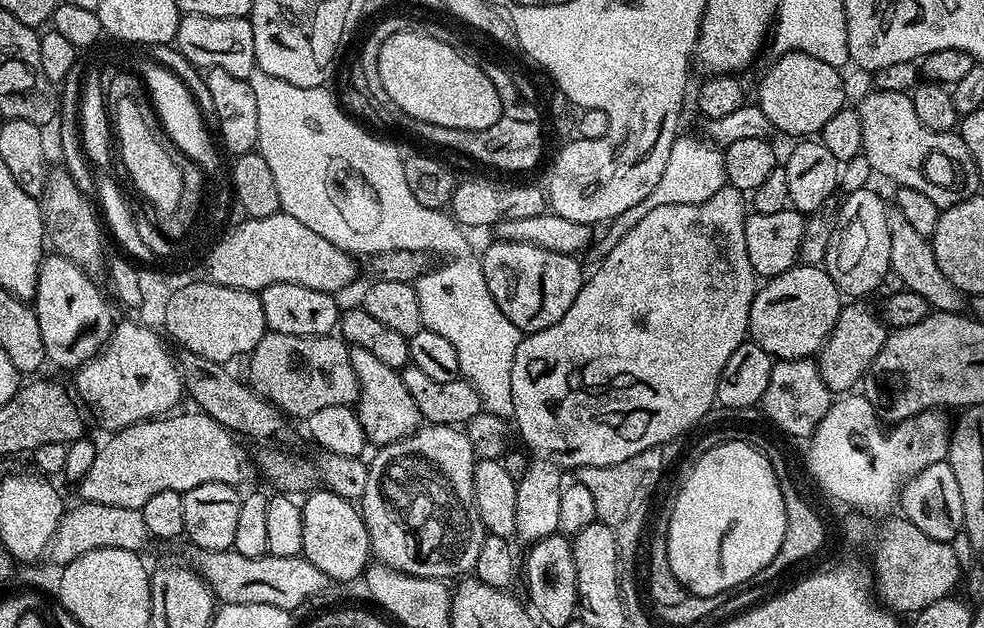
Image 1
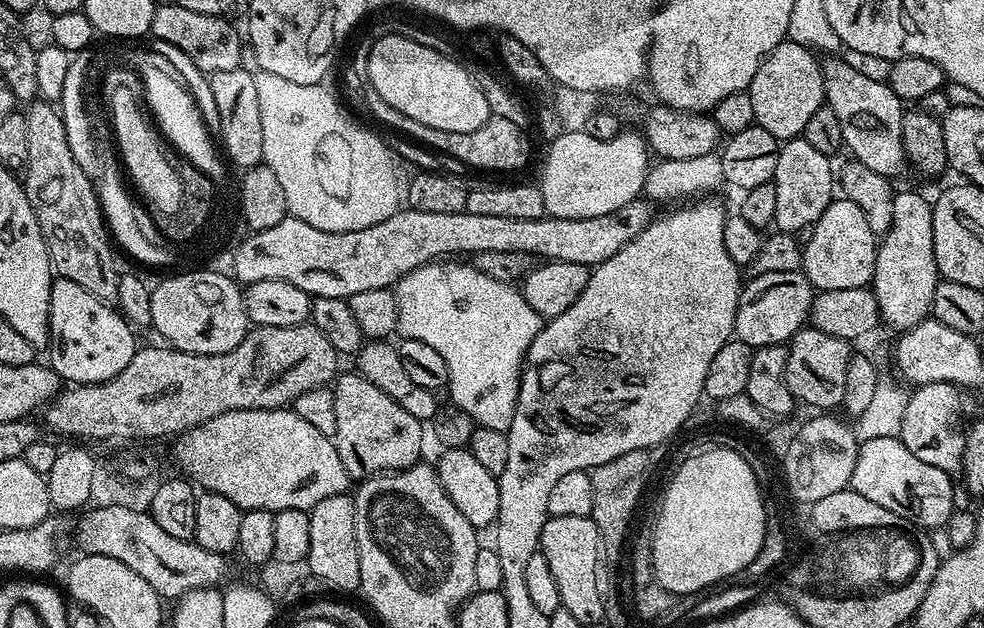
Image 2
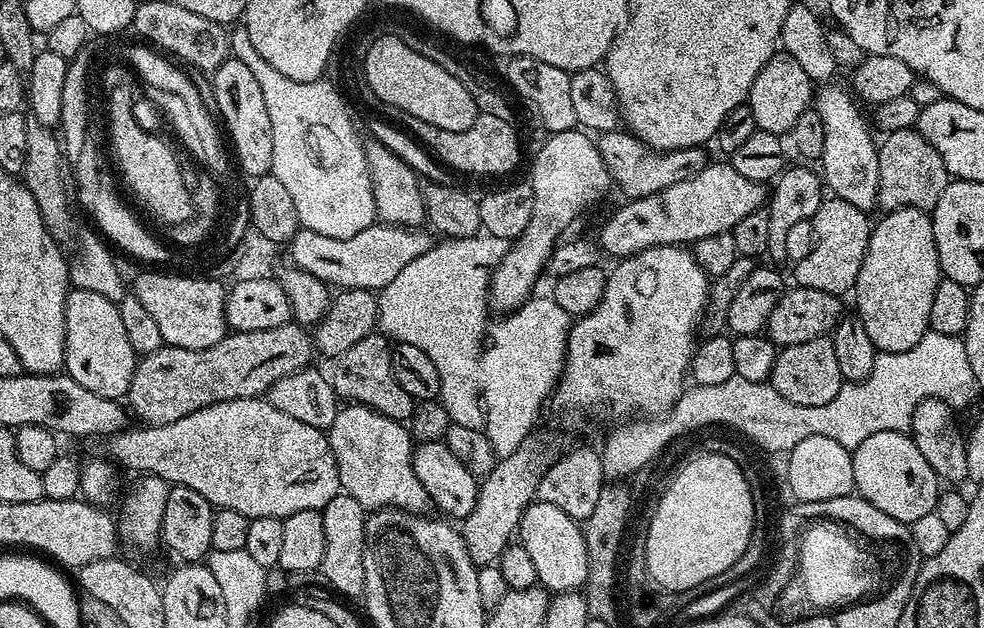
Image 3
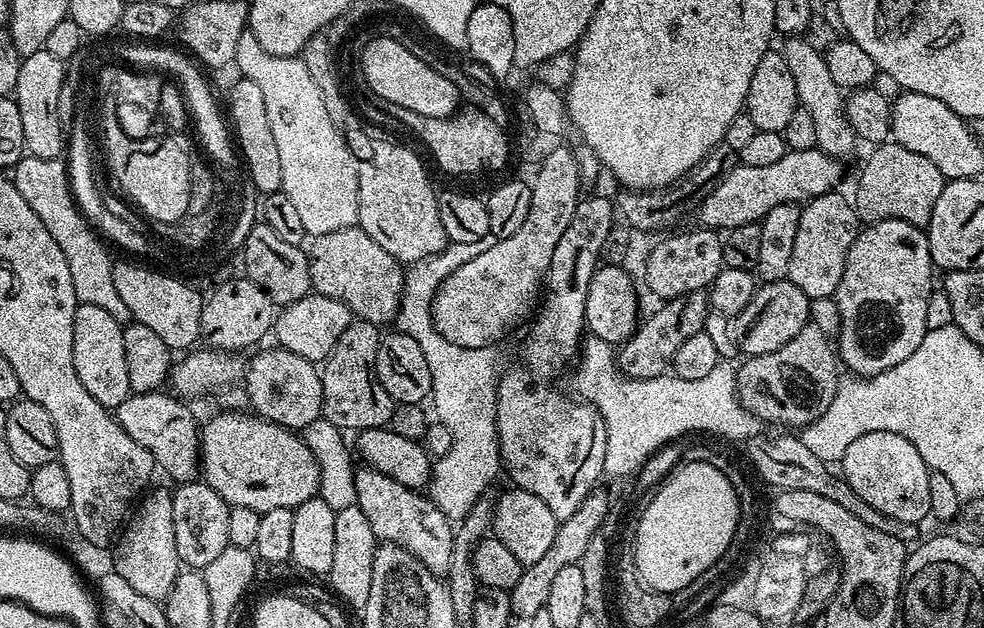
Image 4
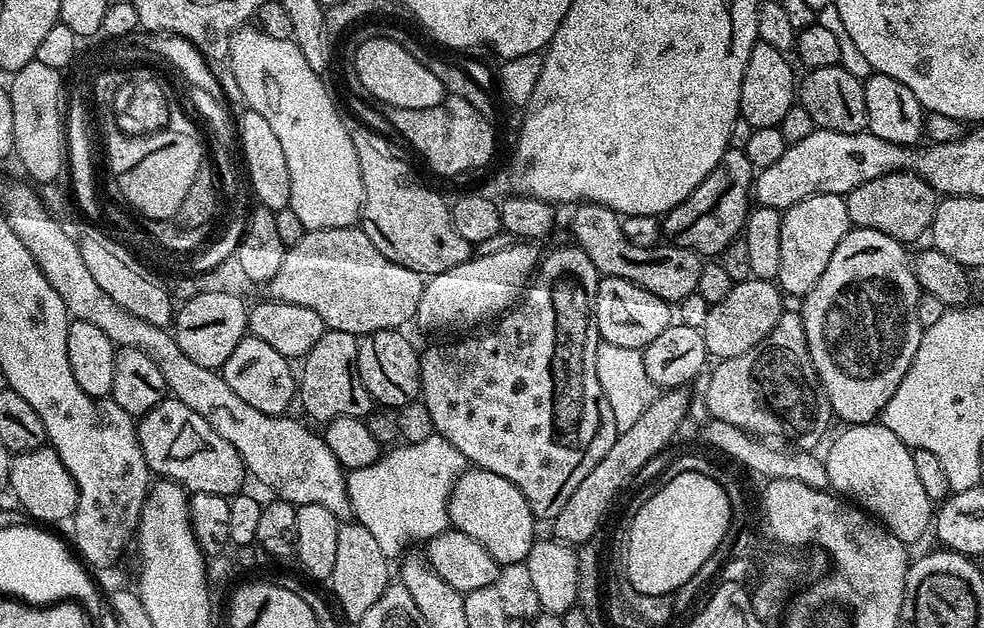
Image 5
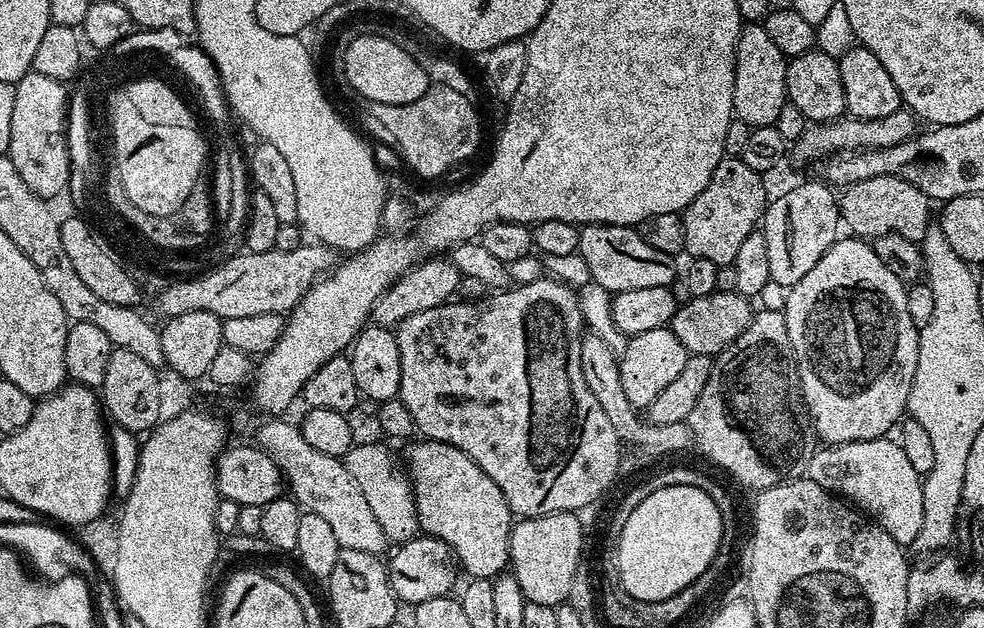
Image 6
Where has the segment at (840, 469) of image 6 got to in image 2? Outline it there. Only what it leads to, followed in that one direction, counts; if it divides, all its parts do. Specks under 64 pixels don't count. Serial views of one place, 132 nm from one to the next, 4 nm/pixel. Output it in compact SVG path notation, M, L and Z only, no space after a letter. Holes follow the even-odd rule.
M895 436L870 438L859 445L850 487L853 492L862 494L862 498L870 498L870 502L875 502L877 506L882 506L902 518L914 521L918 528L925 530L943 529L954 511L952 480L944 472L947 471L939 464L922 462L918 458L914 458L914 454L910 454L910 450L906 450L906 446Z

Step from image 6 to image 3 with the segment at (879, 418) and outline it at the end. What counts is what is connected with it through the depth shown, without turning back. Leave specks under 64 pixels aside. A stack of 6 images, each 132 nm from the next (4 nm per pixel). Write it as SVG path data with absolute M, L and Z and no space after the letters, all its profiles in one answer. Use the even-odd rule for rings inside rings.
M899 208L893 212L884 212L880 221L875 221L872 233L868 239L868 249L864 255L862 262L862 270L858 270L858 278L856 279L856 287L854 289L854 297L856 296L855 315L860 317L862 326L866 330L866 334L870 338L870 342L877 350L881 352L901 352L902 350L910 350L910 346L918 346L918 342L930 331L928 319L930 318L930 305L934 303L934 290L938 286L938 282L942 279L940 263L938 262L938 250L934 242L934 230L932 229L932 217L928 212L923 212L917 208Z

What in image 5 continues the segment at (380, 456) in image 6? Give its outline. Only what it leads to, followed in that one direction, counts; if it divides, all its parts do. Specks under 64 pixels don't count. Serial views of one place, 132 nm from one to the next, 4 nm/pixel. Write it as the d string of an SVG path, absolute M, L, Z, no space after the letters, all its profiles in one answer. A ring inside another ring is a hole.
M433 434L417 444L408 444L404 449L404 468L383 468L383 463L377 462L351 469L347 473L348 500L352 503L355 523L366 526L366 530L370 530L370 534L378 542L382 554L390 558L396 558L396 555L399 557L411 540L427 542L433 536L449 531L452 489L466 471L466 461L461 452L438 435Z

